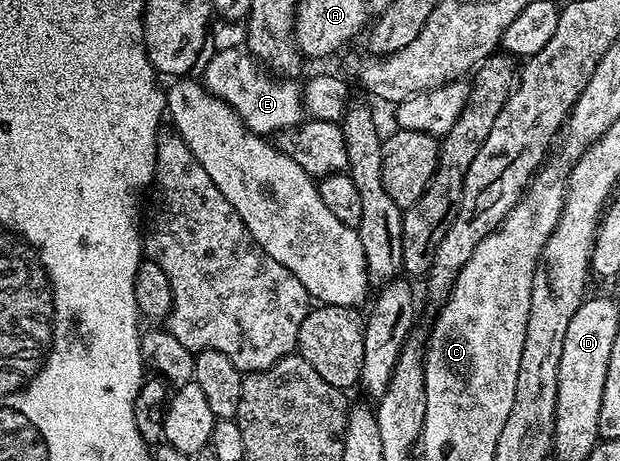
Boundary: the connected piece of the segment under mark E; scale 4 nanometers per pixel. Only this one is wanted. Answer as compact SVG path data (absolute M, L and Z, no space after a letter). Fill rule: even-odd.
M245 47L219 48L206 64L206 73L200 76L207 90L220 98L257 136L269 137L286 128L297 128L304 120L301 83L294 78L275 78L263 68Z

